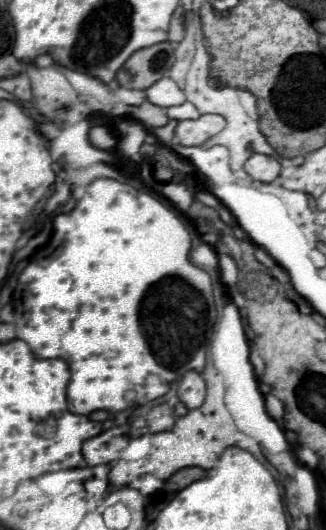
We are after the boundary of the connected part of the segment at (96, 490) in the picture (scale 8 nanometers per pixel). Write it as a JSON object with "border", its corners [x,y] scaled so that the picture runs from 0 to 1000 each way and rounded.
{"border":[[[288,904],[288,908],[264,908],[258,919],[264,919],[264,926],[270,926],[288,942],[313,942],[313,934],[325,930],[331,911],[325,911],[325,908],[307,908],[307,904],[301,904],[301,908]]]}

